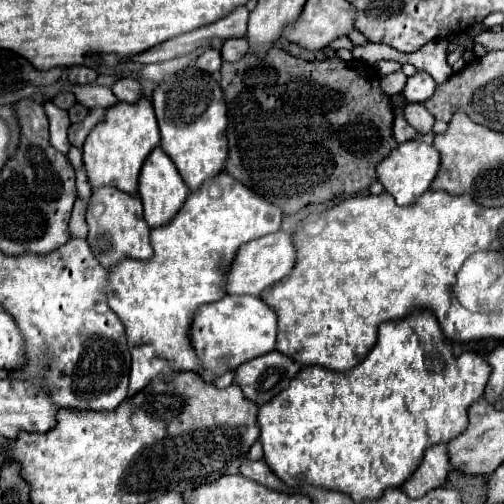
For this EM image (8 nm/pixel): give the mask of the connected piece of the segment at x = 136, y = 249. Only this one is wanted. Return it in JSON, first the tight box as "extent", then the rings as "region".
{"extent":[88,190,154,268],"region":[[[98,190],[98,194],[92,194],[88,212],[88,244],[96,256],[96,260],[106,268],[114,268],[118,262],[132,258],[132,260],[150,260],[154,256],[152,244],[150,244],[150,228],[144,222],[142,214],[142,202],[140,198],[130,198],[128,194],[122,194],[120,190]]]}

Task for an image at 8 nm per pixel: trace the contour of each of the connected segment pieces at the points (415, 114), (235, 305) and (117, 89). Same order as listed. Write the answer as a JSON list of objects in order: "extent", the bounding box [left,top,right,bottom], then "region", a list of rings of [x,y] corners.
[{"extent":[404,104,436,134],"region":[[[408,104],[404,116],[410,122],[410,126],[414,126],[420,134],[428,134],[436,122],[434,116],[424,108],[424,104]]]},{"extent":[190,296,278,382],"region":[[[226,296],[210,306],[202,306],[194,318],[194,330],[190,330],[198,358],[202,358],[204,380],[212,382],[218,374],[234,370],[246,360],[264,356],[276,350],[278,340],[278,316],[260,296]]]},{"extent":[112,78,144,104],"region":[[[124,78],[124,80],[118,80],[114,86],[112,86],[112,92],[114,96],[120,100],[120,102],[128,102],[128,104],[134,104],[138,102],[144,94],[142,94],[142,86],[132,80],[132,78]]]}]

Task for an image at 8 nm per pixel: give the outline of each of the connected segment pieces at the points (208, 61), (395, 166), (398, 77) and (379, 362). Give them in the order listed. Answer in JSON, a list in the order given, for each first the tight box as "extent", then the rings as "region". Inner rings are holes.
[{"extent":[196,48,222,74],"region":[[[208,48],[206,52],[202,52],[196,60],[196,68],[202,70],[202,72],[208,72],[208,74],[214,74],[218,72],[222,66],[222,60],[220,60],[220,52],[214,50],[214,48]]]},{"extent":[378,140,440,206],"region":[[[414,140],[414,142],[406,142],[400,144],[396,150],[390,152],[388,158],[384,158],[378,164],[378,178],[384,184],[386,192],[392,194],[396,198],[398,206],[408,206],[412,204],[416,198],[420,198],[426,190],[430,190],[436,174],[440,168],[440,154],[432,144]]]},{"extent":[380,70,406,96],"region":[[[402,70],[394,72],[394,74],[388,74],[388,76],[384,76],[380,80],[380,86],[382,86],[382,90],[388,96],[394,96],[394,94],[398,94],[398,92],[404,90],[404,86],[406,86],[406,74]]]},{"extent":[258,310,490,502],"region":[[[420,310],[420,312],[410,314],[404,320],[384,322],[380,326],[376,346],[368,352],[366,360],[360,362],[356,368],[352,368],[350,372],[334,372],[334,370],[328,370],[328,368],[306,366],[306,368],[302,368],[298,372],[298,376],[290,382],[290,386],[286,390],[282,390],[282,394],[278,394],[276,398],[272,398],[270,402],[266,402],[266,404],[262,404],[258,408],[258,428],[260,428],[260,442],[262,442],[262,448],[264,448],[264,460],[266,460],[268,468],[290,488],[318,486],[318,488],[326,488],[326,490],[344,492],[354,502],[362,502],[364,498],[370,498],[370,500],[380,498],[388,486],[400,488],[410,478],[410,474],[418,468],[426,448],[430,448],[434,444],[440,444],[440,442],[450,442],[452,438],[460,436],[466,430],[466,426],[468,426],[468,414],[466,414],[468,406],[472,402],[476,402],[478,398],[482,398],[482,392],[484,392],[484,386],[486,386],[488,378],[490,378],[490,366],[488,366],[488,362],[484,358],[480,358],[478,354],[474,354],[471,351],[454,354],[452,342],[442,334],[442,330],[440,330],[440,326],[438,326],[438,322],[436,322],[432,312]],[[426,336],[430,336],[430,340],[432,340],[432,348],[430,350],[426,350],[426,344],[424,344]]]}]

